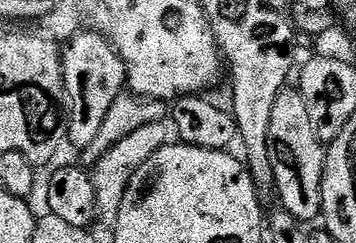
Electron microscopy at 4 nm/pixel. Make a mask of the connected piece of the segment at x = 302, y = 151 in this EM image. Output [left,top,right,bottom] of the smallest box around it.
[268,89,326,225]

